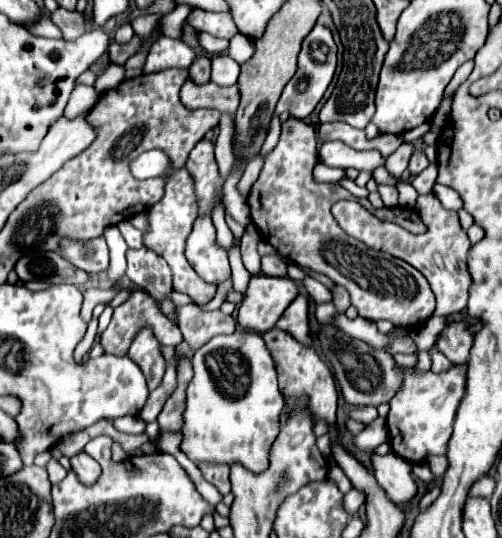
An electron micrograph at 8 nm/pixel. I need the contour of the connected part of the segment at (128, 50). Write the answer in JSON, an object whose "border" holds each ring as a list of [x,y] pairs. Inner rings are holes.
{"border":[[[131,39],[129,45],[117,45],[111,43],[109,45],[109,53],[107,53],[107,63],[117,63],[117,65],[125,65],[125,61],[137,51],[139,47],[139,39]]]}

